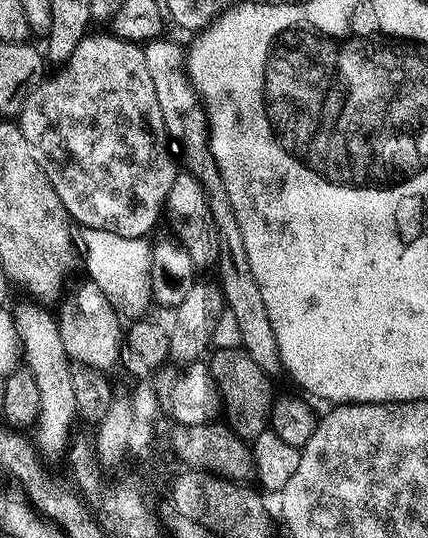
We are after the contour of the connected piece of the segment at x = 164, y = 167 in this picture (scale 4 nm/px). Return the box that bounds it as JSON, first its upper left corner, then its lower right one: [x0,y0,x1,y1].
[19,34,179,239]

